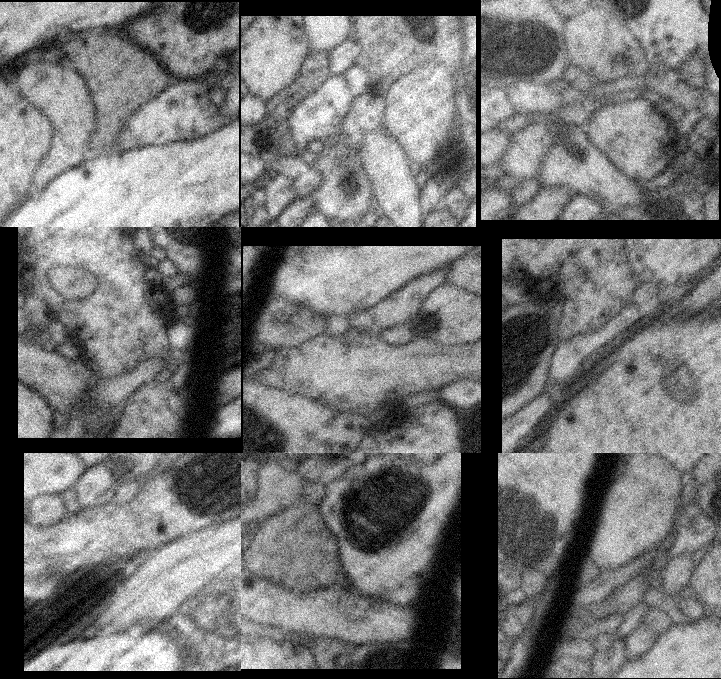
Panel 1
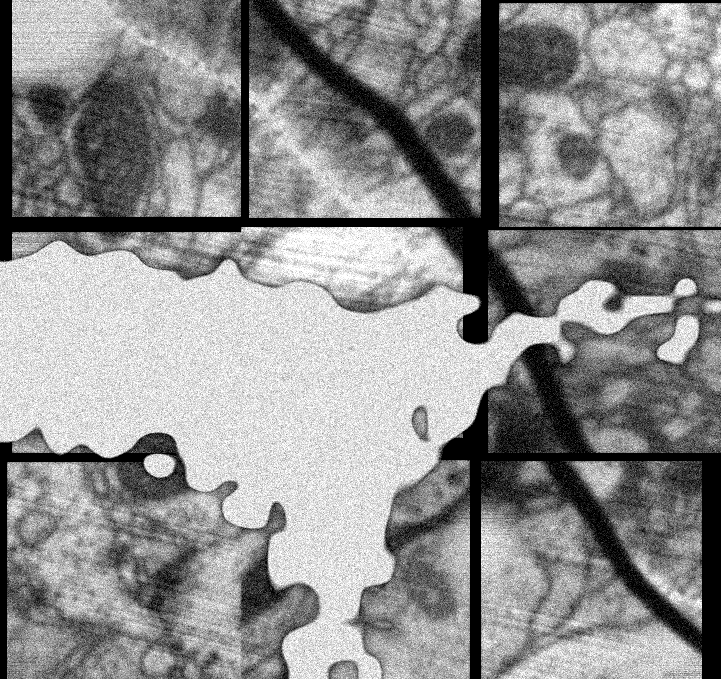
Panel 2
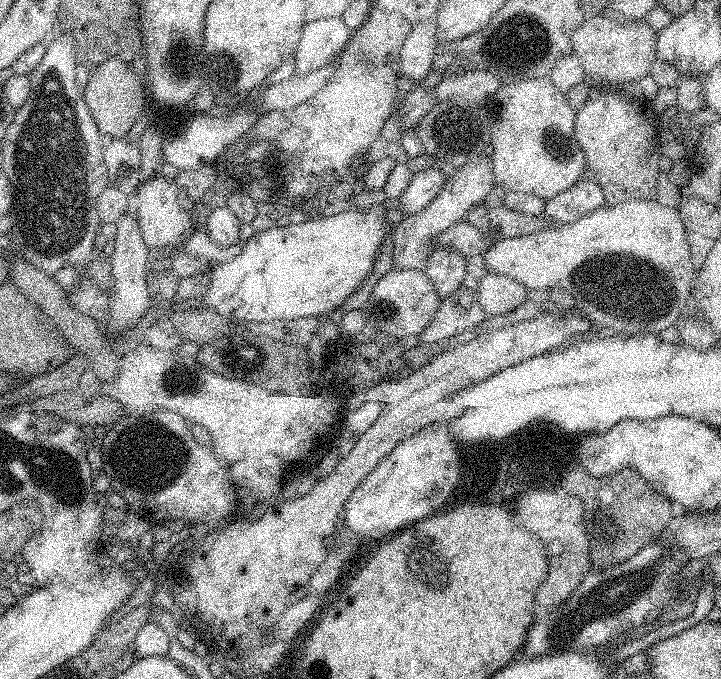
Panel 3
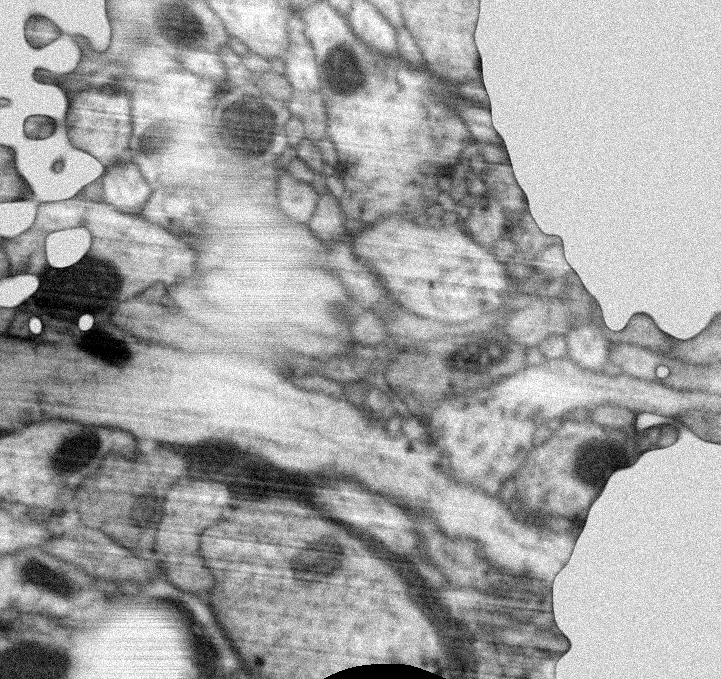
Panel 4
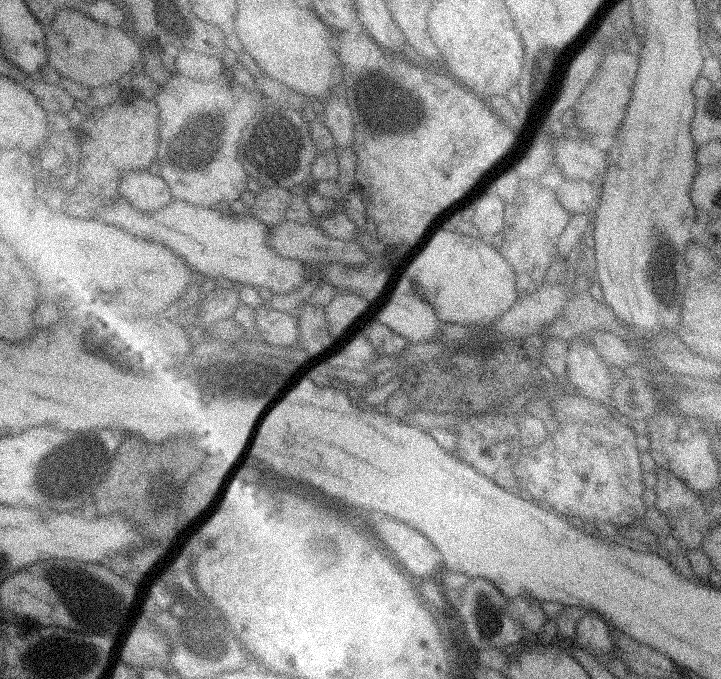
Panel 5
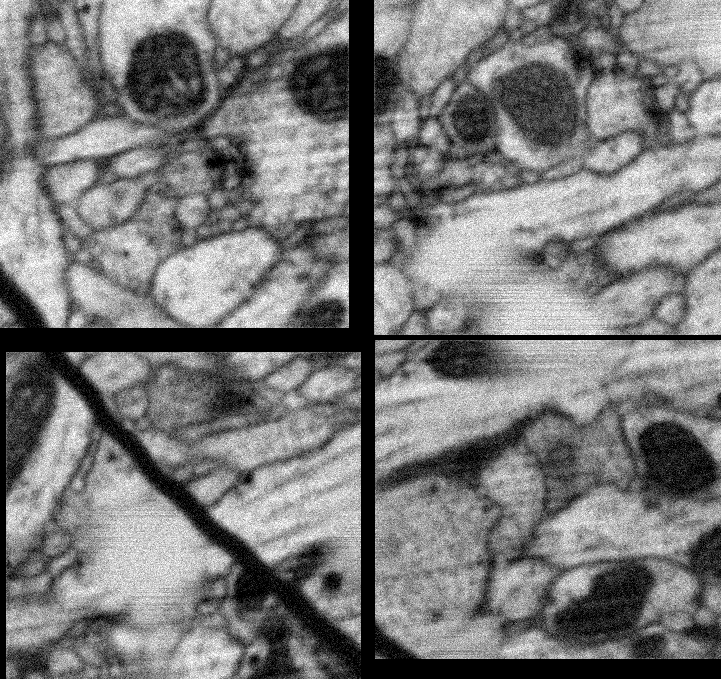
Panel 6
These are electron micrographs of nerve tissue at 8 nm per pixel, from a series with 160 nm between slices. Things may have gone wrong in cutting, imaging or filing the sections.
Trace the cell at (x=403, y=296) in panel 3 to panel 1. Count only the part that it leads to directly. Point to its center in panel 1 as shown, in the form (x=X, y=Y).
(x=451, y=316)

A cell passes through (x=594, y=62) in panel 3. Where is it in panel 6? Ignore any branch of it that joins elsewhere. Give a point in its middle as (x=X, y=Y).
(x=663, y=29)

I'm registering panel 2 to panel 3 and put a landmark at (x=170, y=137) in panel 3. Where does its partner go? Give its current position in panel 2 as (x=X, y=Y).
(x=229, y=120)

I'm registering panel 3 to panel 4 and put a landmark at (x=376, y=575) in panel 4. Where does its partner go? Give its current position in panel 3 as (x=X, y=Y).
(x=363, y=574)

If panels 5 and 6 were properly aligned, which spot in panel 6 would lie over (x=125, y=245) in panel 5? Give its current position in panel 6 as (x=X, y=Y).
(x=626, y=222)

